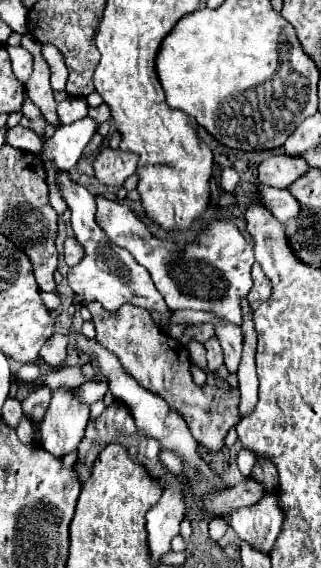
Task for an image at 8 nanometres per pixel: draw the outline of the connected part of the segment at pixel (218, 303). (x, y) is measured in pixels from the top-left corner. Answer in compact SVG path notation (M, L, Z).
M96 196L96 206L98 206L98 212L96 212L96 222L100 224L100 228L104 230L104 234L116 244L116 246L120 246L120 248L126 248L132 256L134 256L134 260L138 262L138 264L142 264L144 268L148 268L148 272L150 272L150 276L152 276L152 280L154 280L154 284L156 284L156 288L158 288L158 292L164 296L164 300L166 300L166 304L168 304L168 308L170 310L178 310L178 308L190 308L190 310L208 310L208 312L216 312L216 314L220 314L220 318L222 318L222 314L224 314L224 320L226 322L236 322L236 324L240 324L240 320L242 320L242 314L240 314L240 298L244 298L248 292L250 292L250 288L252 288L252 264L254 264L254 250L252 250L252 242L248 242L240 232L238 232L238 228L232 224L232 222L222 222L222 220L214 220L212 224L210 224L210 228L208 228L208 232L204 232L200 238L198 238L198 242L194 242L194 244L190 244L184 252L180 252L178 248L174 248L174 244L170 244L170 242L166 242L166 240L160 240L160 238L154 238L152 234L150 234L150 230L134 216L134 212L128 208L128 206L124 206L124 204L118 204L118 202L114 202L114 200L108 200L108 198L104 198L104 196Z

